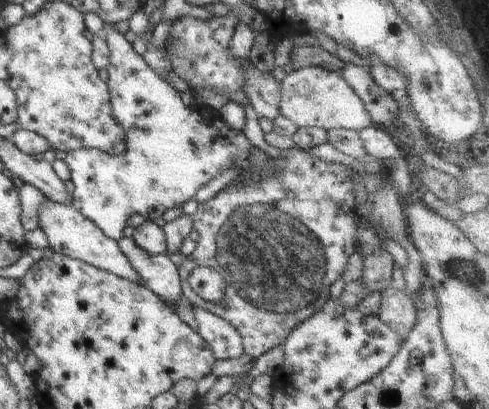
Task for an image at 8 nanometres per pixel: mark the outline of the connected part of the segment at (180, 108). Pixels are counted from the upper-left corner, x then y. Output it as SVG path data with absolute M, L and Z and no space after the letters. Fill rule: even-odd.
M104 22L99 35L109 46L110 63L105 69L108 73L105 82L110 93L112 117L123 126L126 133L126 150L121 155L113 155L105 154L97 148L81 148L67 152L64 161L75 186L71 205L95 223L107 237L118 242L124 237L123 229L131 215L139 213L153 222L153 219L161 217L165 211L182 207L189 199L194 198L200 187L215 179L221 170L231 169L235 163L237 167L241 167L252 155L255 146L249 142L243 130L234 130L227 126L220 112L200 106L189 91L179 91L161 79L114 25Z

